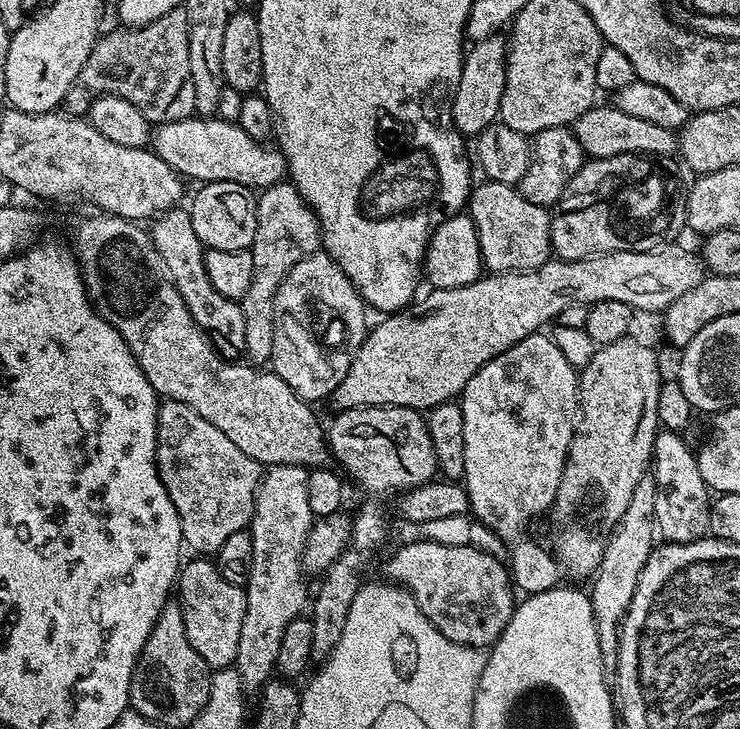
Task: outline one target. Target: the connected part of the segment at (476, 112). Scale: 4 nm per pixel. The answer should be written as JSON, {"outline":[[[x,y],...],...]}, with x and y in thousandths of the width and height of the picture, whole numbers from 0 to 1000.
{"outline":[[[676,47],[659,49],[655,55],[645,55],[628,70],[624,102],[619,107],[616,128],[611,132],[611,166],[623,187],[642,189],[657,173],[672,169],[676,158],[678,126],[684,119],[685,71],[686,62],[682,51]]]}

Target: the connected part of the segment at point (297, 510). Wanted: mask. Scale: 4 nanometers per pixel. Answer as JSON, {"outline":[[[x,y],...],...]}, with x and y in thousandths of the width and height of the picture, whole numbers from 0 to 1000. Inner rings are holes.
{"outline":[[[370,636],[366,638],[353,652],[351,667],[346,672],[346,687],[343,689],[343,705],[341,706],[341,717],[338,720],[338,728],[341,731],[341,742],[343,743],[343,776],[338,782],[338,793],[332,802],[332,848],[327,848],[327,870],[322,874],[322,897],[319,898],[318,919],[319,923],[327,930],[327,941],[331,951],[346,952],[351,945],[357,942],[357,937],[361,933],[369,931],[373,922],[373,909],[376,908],[376,890],[378,882],[381,882],[381,870],[386,870],[386,859],[395,850],[401,849],[407,844],[405,840],[412,838],[414,830],[419,823],[419,807],[416,812],[416,801],[414,794],[414,786],[411,783],[411,775],[408,772],[411,765],[411,750],[414,749],[414,738],[419,733],[424,717],[424,709],[419,700],[419,667],[416,665],[418,643],[409,636]]]}

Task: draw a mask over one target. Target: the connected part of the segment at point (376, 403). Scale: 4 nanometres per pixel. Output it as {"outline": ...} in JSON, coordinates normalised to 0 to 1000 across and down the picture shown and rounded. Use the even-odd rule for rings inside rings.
{"outline":[[[909,332],[905,335],[895,335],[891,340],[880,340],[878,343],[862,343],[861,346],[826,346],[824,348],[814,348],[812,351],[799,351],[797,354],[792,354],[791,357],[758,357],[755,354],[742,355],[739,362],[732,364],[730,368],[723,368],[722,370],[716,370],[715,373],[677,373],[674,376],[654,376],[650,377],[649,383],[642,384],[641,387],[635,387],[630,392],[619,392],[618,395],[584,395],[580,399],[580,406],[569,405],[566,410],[561,414],[551,418],[550,422],[543,422],[538,428],[531,428],[528,431],[520,432],[518,435],[519,439],[515,444],[504,443],[501,446],[500,454],[496,461],[492,462],[492,468],[489,469],[489,475],[484,480],[484,486],[478,486],[478,497],[473,502],[473,508],[468,513],[468,519],[462,519],[462,524],[457,524],[457,529],[447,540],[446,554],[450,554],[450,561],[464,562],[466,560],[561,560],[564,562],[577,562],[585,560],[586,557],[592,557],[593,554],[603,554],[611,550],[615,550],[618,545],[620,545],[622,539],[627,536],[627,531],[630,529],[630,524],[635,524],[635,519],[641,519],[641,513],[646,513],[646,508],[651,502],[657,502],[657,497],[662,497],[669,488],[673,486],[678,486],[684,480],[689,480],[689,475],[695,475],[700,469],[705,469],[705,464],[711,464],[712,461],[723,461],[726,457],[731,454],[730,450],[734,444],[745,446],[747,440],[755,435],[755,431],[759,425],[765,425],[765,420],[770,420],[770,414],[786,414],[788,417],[807,417],[808,414],[846,414],[846,420],[851,420],[861,429],[865,428],[886,428],[886,431],[896,429],[899,422],[905,421],[907,417],[911,416],[916,409],[922,409],[922,403],[927,403],[927,398],[938,398],[938,392],[943,392],[943,387],[949,387],[954,377],[954,369],[951,365],[951,358],[947,355],[945,350],[941,351],[934,346],[930,340],[923,340],[919,336],[919,332]]]}

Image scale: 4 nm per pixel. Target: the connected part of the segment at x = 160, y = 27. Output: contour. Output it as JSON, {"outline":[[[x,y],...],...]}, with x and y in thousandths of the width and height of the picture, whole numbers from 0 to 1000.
{"outline":[[[249,10],[230,14],[191,38],[157,36],[153,44],[143,44],[122,69],[107,111],[86,130],[84,148],[91,158],[112,160],[122,133],[142,129],[170,134],[170,140],[186,145],[195,160],[211,173],[251,165],[264,155],[262,112],[257,107],[257,47]]]}

